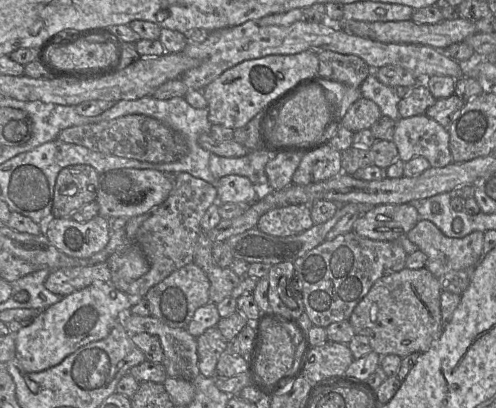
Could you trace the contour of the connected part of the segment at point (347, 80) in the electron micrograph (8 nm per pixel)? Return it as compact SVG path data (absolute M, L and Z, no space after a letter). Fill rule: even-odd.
M321 51L318 75L349 87L360 88L372 72L370 67L358 56L344 55L333 51Z

